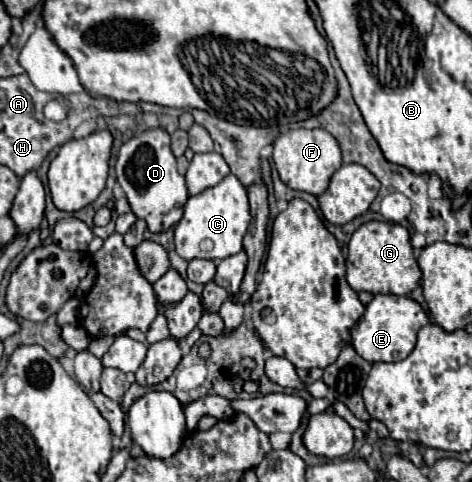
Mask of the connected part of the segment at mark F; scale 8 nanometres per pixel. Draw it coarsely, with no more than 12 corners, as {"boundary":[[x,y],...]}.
{"boundary":[[325,129],[275,139],[273,163],[287,187],[321,195],[341,167]]}

